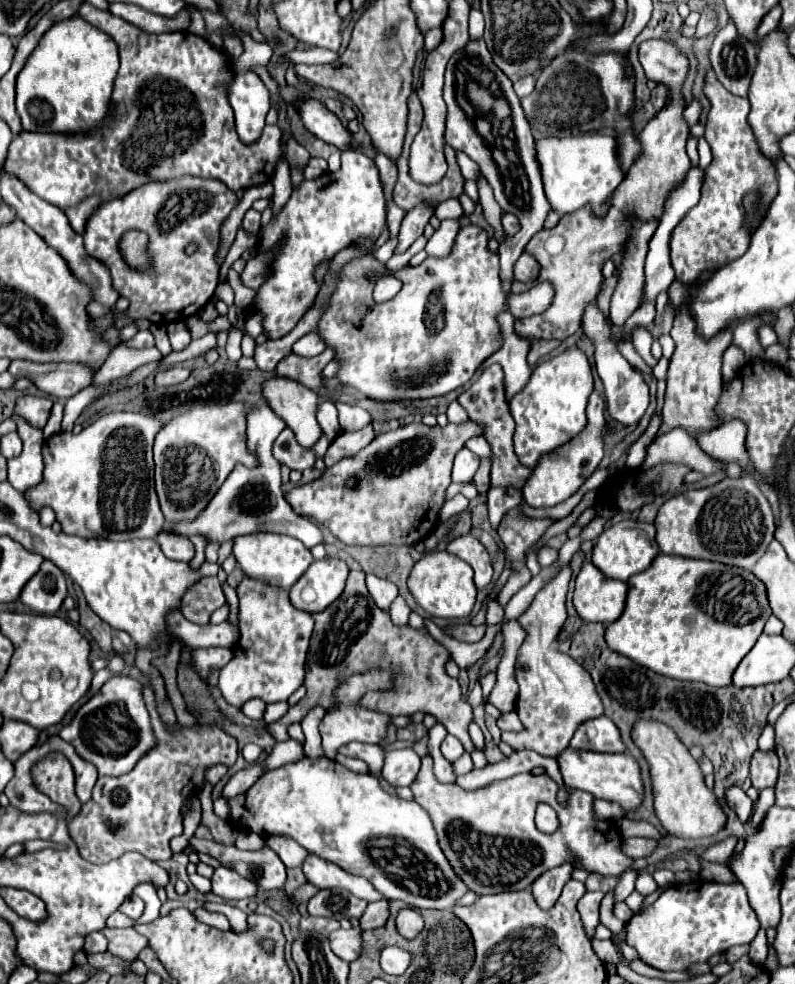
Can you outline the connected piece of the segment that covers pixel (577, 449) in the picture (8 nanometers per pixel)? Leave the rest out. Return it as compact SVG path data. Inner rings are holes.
M596 389L592 391L592 399L588 403L588 413L586 415L588 415L586 429L578 437L574 437L572 441L564 443L558 451L552 451L550 455L542 457L540 463L534 467L532 477L528 479L528 483L522 489L524 501L530 507L554 507L554 505L566 501L596 471L598 463L604 457L604 451L602 451L602 431L604 431L604 423L606 423L604 421L604 399L602 399L602 395Z

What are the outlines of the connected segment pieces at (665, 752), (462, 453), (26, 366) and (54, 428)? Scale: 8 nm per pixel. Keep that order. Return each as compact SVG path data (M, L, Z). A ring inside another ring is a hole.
M638 721L636 727L632 727L632 741L648 763L654 813L668 833L678 837L710 837L726 825L726 815L716 803L714 793L704 785L704 775L700 775L698 763L668 725L660 725L660 721Z
M460 449L456 453L454 467L452 467L452 481L454 483L468 483L474 479L476 469L478 469L478 457L468 449Z
M10 361L8 371L12 377L30 379L42 393L56 399L68 399L78 391L86 389L92 381L92 371L86 365L76 363L32 363L32 361Z
M56 401L51 409L50 417L43 428L44 439L61 432L61 421L64 414L64 401Z

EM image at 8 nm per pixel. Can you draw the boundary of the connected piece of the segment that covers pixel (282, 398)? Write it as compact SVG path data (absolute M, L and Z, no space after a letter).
M274 375L262 383L262 395L270 409L286 421L286 425L296 433L300 445L310 447L322 435L322 429L316 421L318 395L300 385L294 379Z

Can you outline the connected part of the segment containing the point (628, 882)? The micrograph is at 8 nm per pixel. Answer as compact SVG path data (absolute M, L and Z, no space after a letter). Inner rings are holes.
M626 869L620 879L618 885L614 887L614 901L624 901L632 891L634 891L634 881L636 881L636 871L634 869Z

